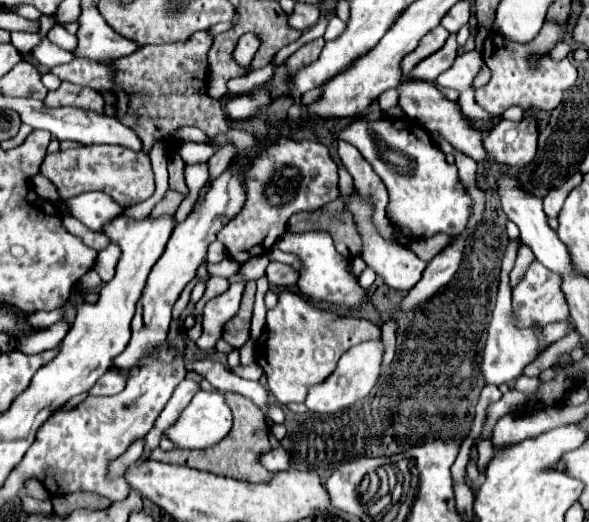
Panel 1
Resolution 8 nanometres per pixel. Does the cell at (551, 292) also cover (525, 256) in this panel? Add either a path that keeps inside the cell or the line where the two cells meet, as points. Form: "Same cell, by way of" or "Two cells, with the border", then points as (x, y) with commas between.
Two cells, with the border (512, 289), (520, 283), (521, 279), (523, 279), (525, 273), (527, 272), (527, 269), (529, 269), (529, 265), (531, 265), (531, 263), (535, 260)

